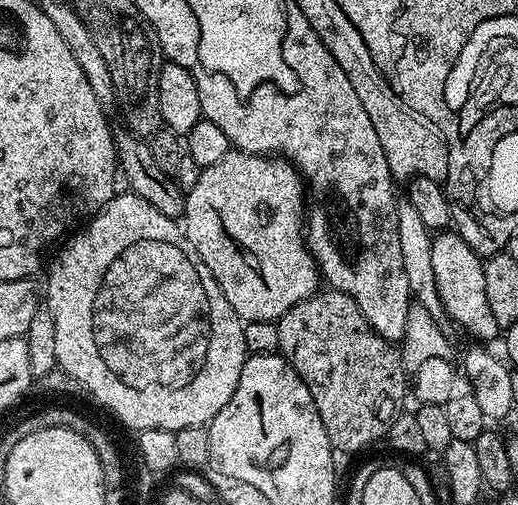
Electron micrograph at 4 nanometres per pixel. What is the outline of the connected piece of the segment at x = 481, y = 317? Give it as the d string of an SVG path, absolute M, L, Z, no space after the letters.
M439 231L431 238L433 274L436 279L437 295L443 304L446 316L455 320L461 328L471 336L477 337L478 342L491 343L495 336L500 336L501 327L497 319L493 319L493 311L489 311L489 299L485 299L485 271L483 270L484 258L475 253L473 248L462 238L461 234L454 231Z

